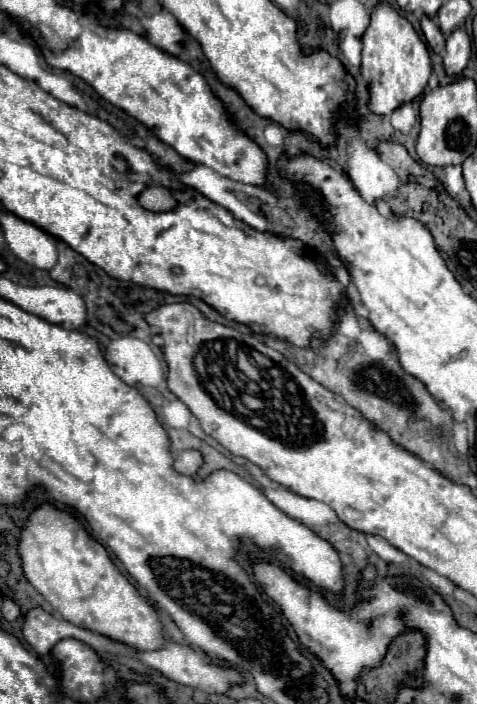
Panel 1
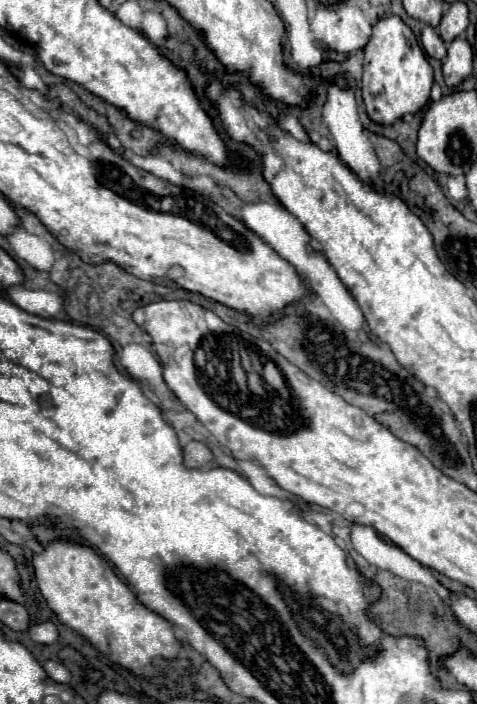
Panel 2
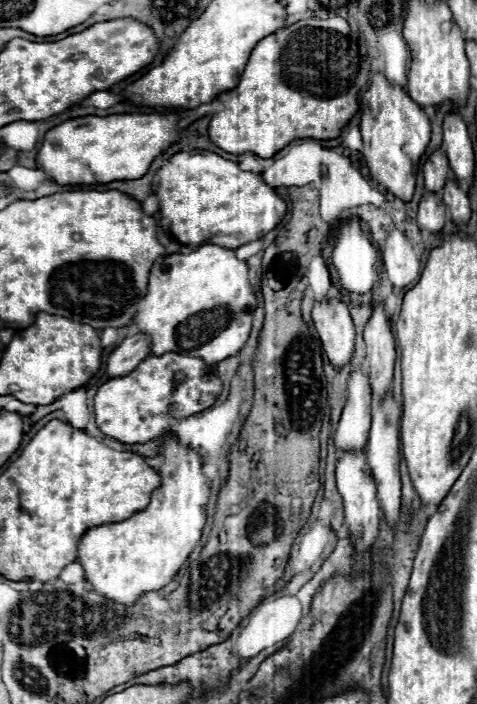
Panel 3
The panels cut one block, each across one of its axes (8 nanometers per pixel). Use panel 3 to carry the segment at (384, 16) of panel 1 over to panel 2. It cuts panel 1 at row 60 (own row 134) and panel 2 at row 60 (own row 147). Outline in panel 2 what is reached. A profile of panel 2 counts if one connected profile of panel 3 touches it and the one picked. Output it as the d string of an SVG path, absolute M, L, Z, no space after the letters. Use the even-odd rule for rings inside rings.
M400 16L380 18L374 24L370 42L364 48L362 98L368 116L378 124L392 124L404 114L416 114L428 102L432 82L432 66L428 64L412 30Z

